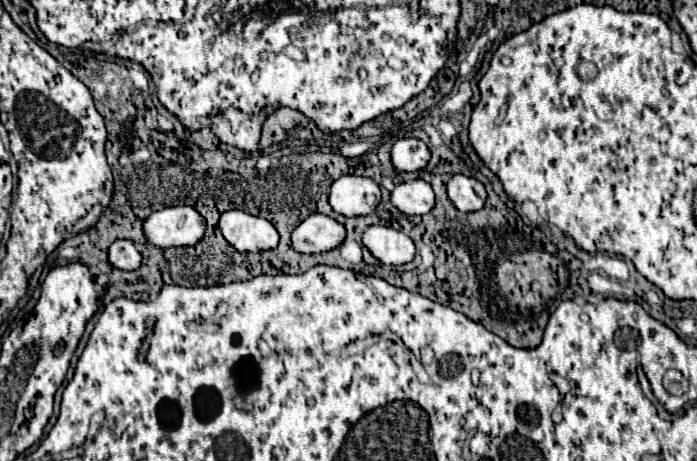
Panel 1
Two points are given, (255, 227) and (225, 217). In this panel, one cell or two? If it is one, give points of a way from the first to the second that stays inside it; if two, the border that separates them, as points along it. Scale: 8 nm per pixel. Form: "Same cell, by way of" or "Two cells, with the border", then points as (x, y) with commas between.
Same cell, by way of (240, 222)

